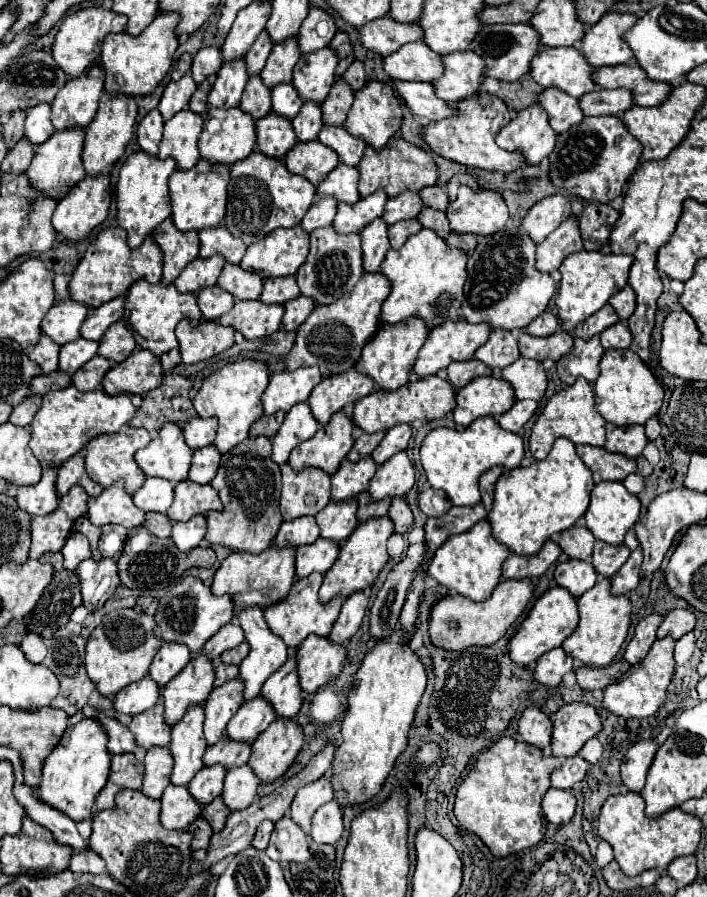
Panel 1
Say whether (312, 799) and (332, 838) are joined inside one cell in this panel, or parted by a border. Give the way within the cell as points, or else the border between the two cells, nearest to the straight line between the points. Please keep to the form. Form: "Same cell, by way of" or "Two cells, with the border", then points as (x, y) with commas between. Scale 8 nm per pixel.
Two cells, with the border (308, 834), (311, 832), (311, 821), (313, 815), (317, 812), (317, 809), (325, 805), (325, 803), (328, 803), (329, 801), (332, 801), (334, 799)

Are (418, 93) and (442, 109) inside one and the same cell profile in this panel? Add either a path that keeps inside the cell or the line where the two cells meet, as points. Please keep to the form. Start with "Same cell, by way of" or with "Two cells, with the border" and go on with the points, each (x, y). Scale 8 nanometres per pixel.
Same cell, by way of (420, 100)

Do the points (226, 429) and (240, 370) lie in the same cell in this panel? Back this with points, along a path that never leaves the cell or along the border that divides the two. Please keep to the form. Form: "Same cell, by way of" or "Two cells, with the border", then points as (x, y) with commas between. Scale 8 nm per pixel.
Same cell, by way of (241, 417), (237, 400)

